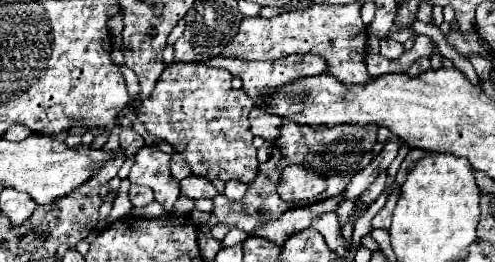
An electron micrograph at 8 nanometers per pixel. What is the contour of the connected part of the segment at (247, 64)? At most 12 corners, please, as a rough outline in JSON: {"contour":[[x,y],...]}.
{"contour":[[223,55],[205,65],[243,79],[261,103],[267,91],[299,77],[321,75],[327,61],[291,55],[279,61],[241,61]]}

